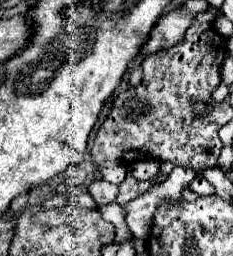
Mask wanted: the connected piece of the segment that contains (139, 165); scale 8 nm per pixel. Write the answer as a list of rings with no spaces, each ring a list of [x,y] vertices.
[[[139,159],[129,167],[129,173],[139,181],[151,179],[157,171],[159,171],[159,161],[151,161],[151,159]]]

